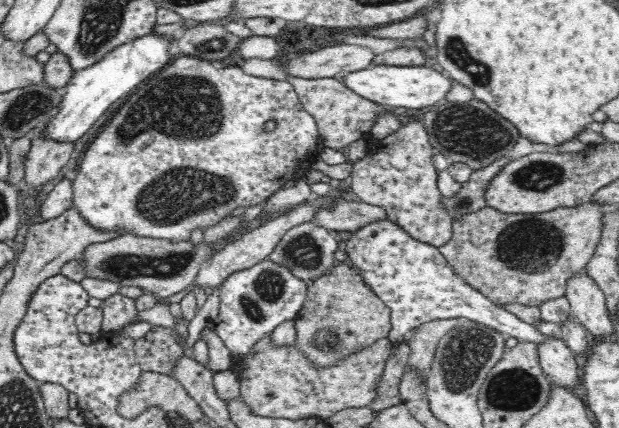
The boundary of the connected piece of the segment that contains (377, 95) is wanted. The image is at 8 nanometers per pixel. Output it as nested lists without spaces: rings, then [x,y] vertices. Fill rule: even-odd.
[[[372,65],[360,71],[341,75],[343,82],[357,94],[364,96],[378,105],[396,108],[422,109],[431,105],[442,103],[452,89],[452,80],[445,77],[438,70],[427,66],[398,66],[398,65]]]

